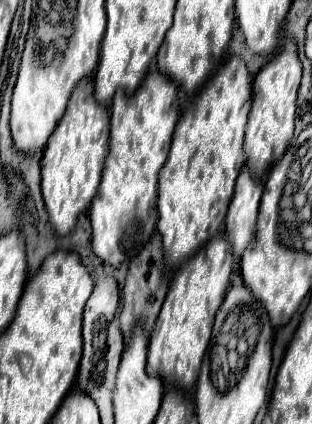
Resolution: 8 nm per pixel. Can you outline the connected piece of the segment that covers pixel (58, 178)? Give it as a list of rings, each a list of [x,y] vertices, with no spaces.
[[[86,77],[74,87],[70,103],[50,135],[42,153],[42,195],[50,225],[56,235],[64,237],[76,223],[76,217],[90,207],[92,197],[100,185],[104,159],[108,155],[110,113],[94,99],[94,81]]]

